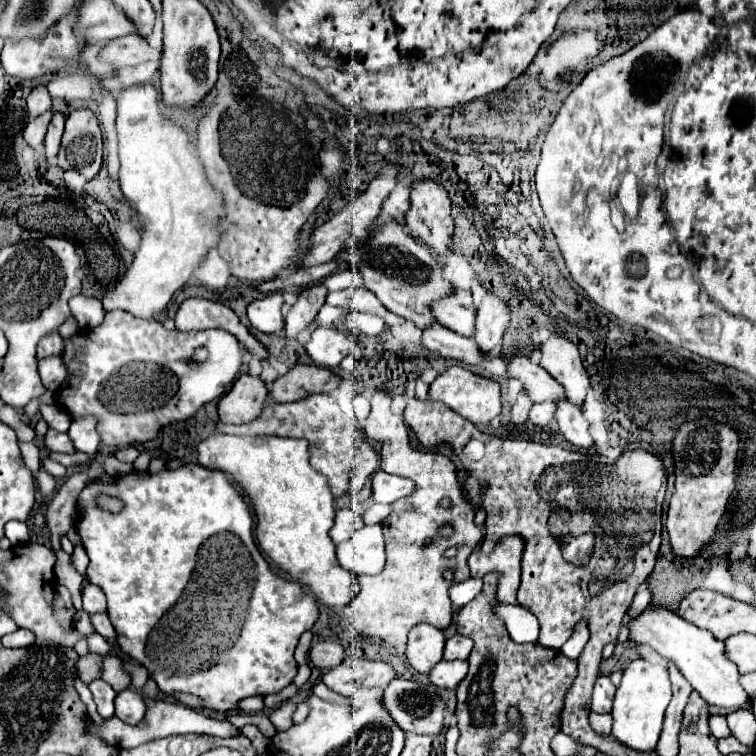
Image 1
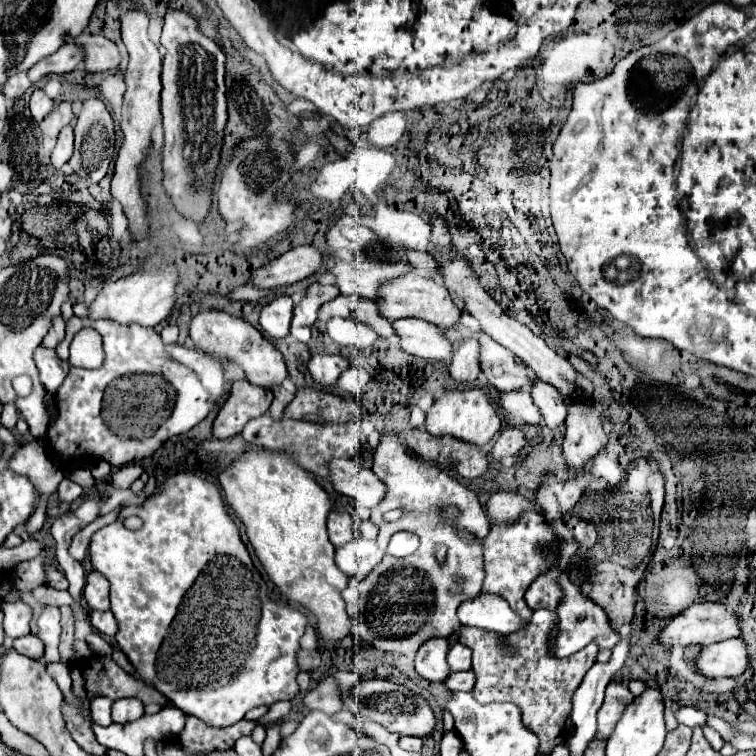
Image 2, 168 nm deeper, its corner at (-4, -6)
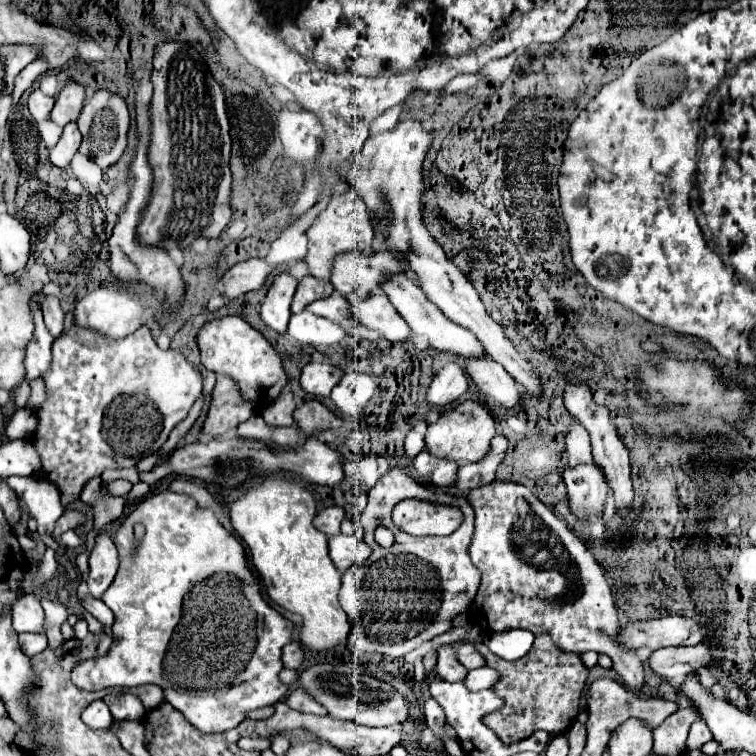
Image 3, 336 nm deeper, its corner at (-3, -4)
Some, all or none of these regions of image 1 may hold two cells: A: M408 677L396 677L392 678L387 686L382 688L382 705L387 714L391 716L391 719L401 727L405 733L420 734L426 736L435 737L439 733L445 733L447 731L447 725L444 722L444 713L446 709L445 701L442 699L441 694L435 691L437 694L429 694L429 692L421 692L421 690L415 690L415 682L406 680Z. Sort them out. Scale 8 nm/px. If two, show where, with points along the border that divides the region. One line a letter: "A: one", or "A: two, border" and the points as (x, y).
A: one

